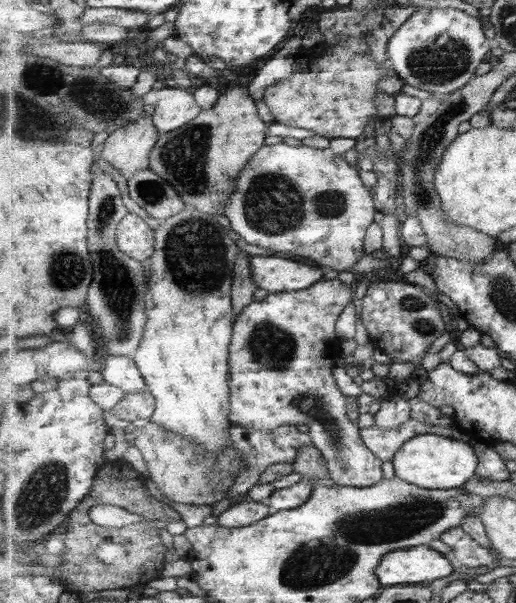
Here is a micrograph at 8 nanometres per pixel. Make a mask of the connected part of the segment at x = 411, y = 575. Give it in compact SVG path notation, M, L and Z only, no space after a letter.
M427 545L387 554L375 572L382 587L429 584L453 574L452 558Z

